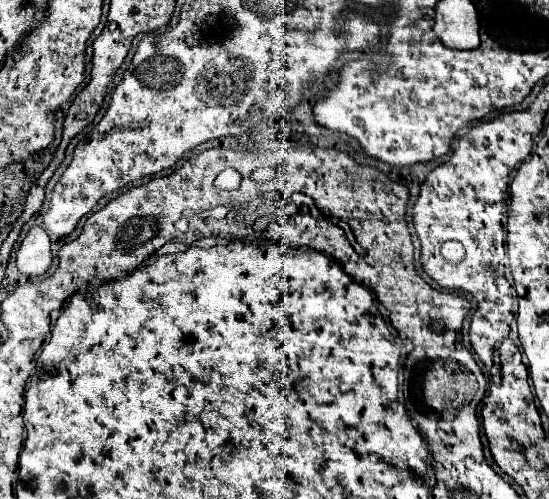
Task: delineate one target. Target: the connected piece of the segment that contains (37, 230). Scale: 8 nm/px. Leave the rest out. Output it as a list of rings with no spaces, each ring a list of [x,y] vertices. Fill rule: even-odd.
[[[33,226],[17,250],[17,268],[27,276],[41,276],[51,266],[51,240],[41,226]]]

